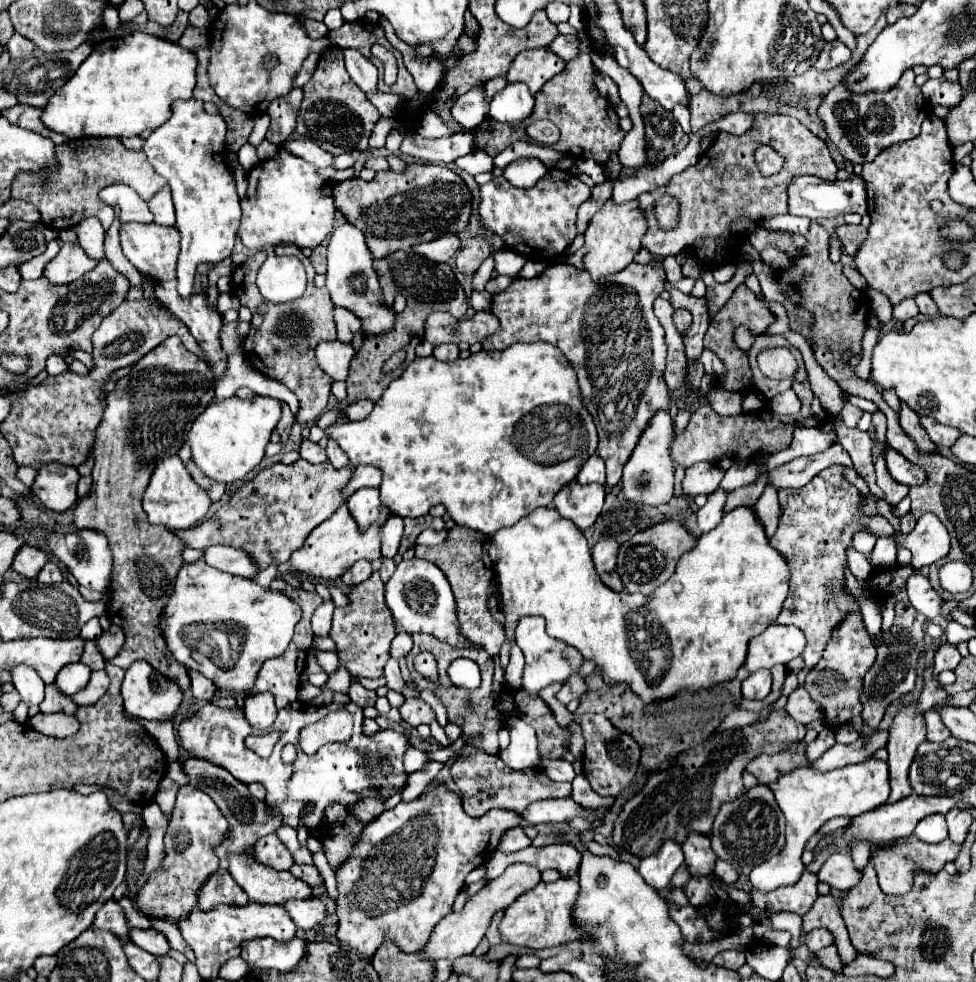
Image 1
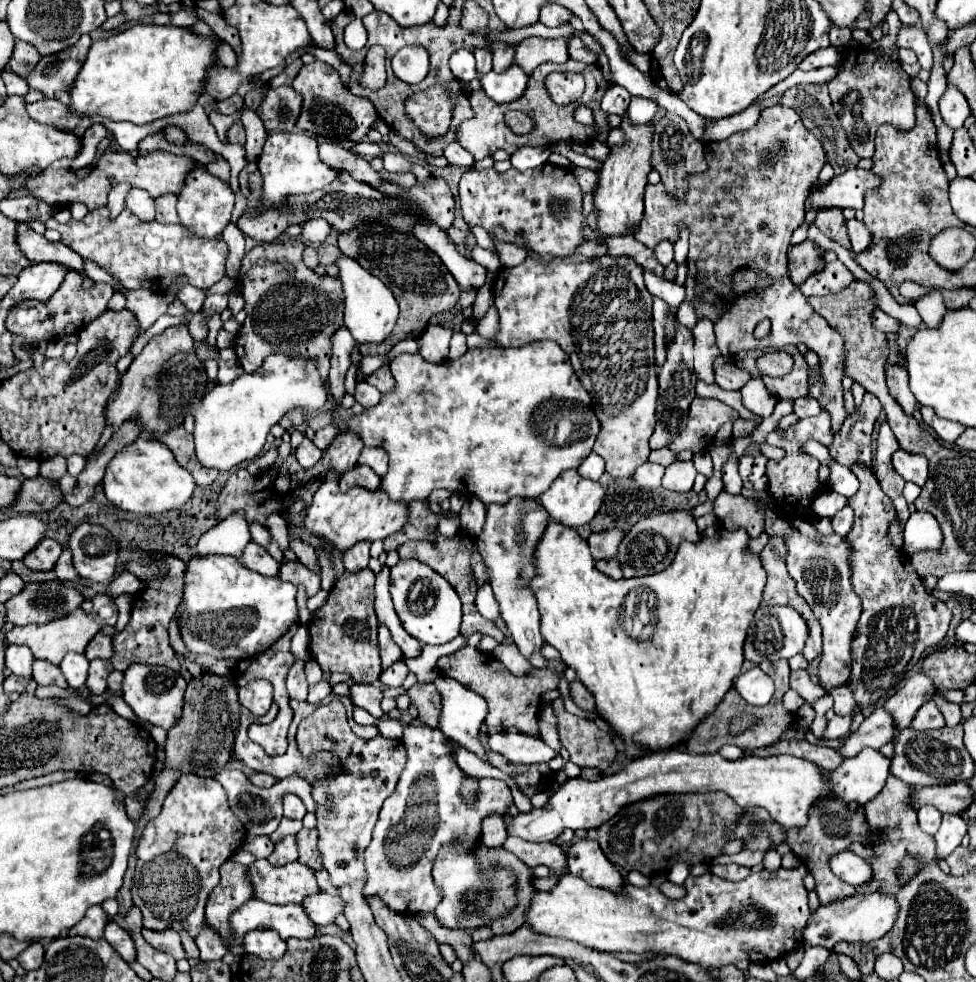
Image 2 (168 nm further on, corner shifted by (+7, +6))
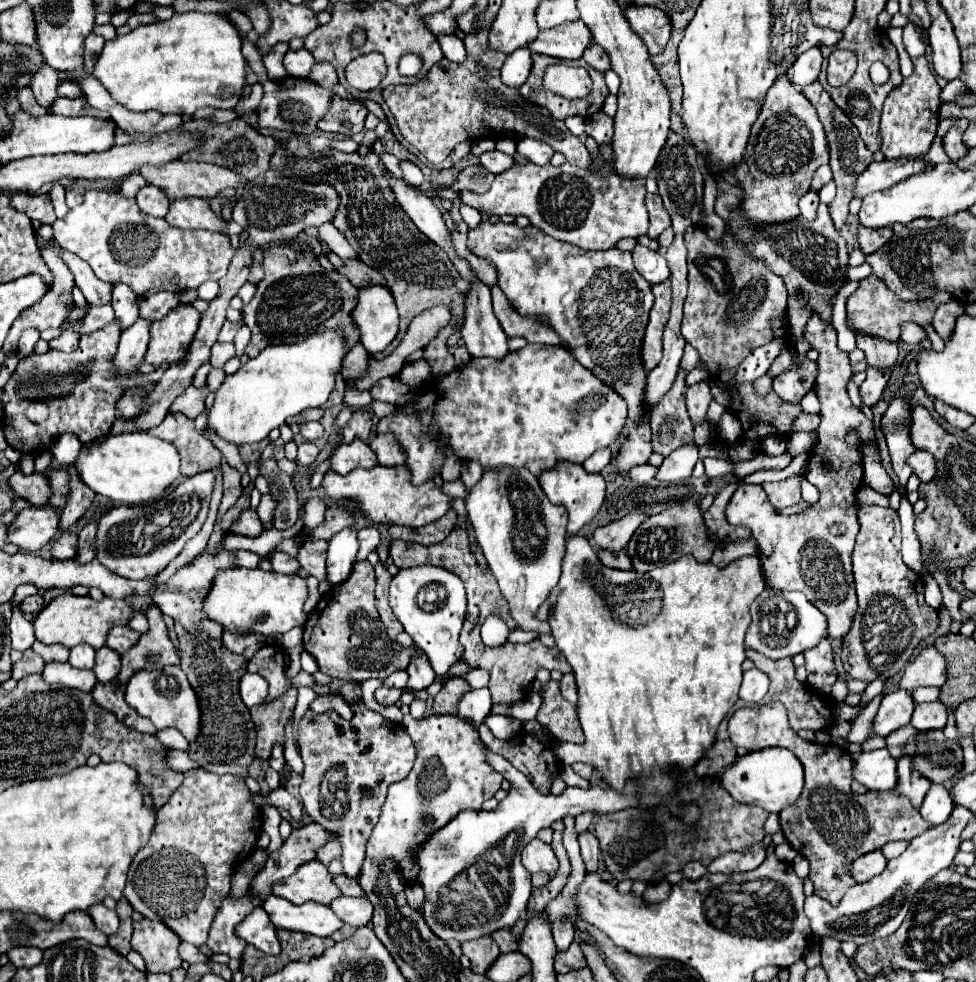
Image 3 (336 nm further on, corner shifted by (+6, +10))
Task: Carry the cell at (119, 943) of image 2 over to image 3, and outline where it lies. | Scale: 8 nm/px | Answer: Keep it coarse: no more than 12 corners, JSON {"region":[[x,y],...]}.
{"region":[[103,904],[89,908],[93,922],[107,936],[117,934],[119,918]]}

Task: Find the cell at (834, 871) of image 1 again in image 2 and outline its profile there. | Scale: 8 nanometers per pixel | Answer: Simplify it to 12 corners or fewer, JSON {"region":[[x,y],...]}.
{"region":[[854,852],[830,860],[832,872],[854,888],[872,880],[872,866]]}

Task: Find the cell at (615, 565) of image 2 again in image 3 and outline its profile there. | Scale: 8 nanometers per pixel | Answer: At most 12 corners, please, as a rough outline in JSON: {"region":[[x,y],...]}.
{"region":[[599,550],[603,566],[631,570],[627,550]]}

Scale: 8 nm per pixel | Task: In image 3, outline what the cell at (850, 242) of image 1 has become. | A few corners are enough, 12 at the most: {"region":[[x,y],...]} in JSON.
{"region":[[859,224],[863,254],[879,250],[891,240],[891,228],[865,228]]}

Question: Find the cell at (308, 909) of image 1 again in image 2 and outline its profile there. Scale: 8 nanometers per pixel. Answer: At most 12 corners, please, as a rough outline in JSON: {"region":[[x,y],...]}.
{"region":[[332,894],[308,896],[302,906],[318,926],[344,914],[344,900]]}

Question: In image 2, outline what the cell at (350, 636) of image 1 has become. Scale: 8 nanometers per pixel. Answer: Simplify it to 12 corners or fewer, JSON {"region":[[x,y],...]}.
{"region":[[344,572],[308,622],[322,672],[382,672],[374,572]]}

